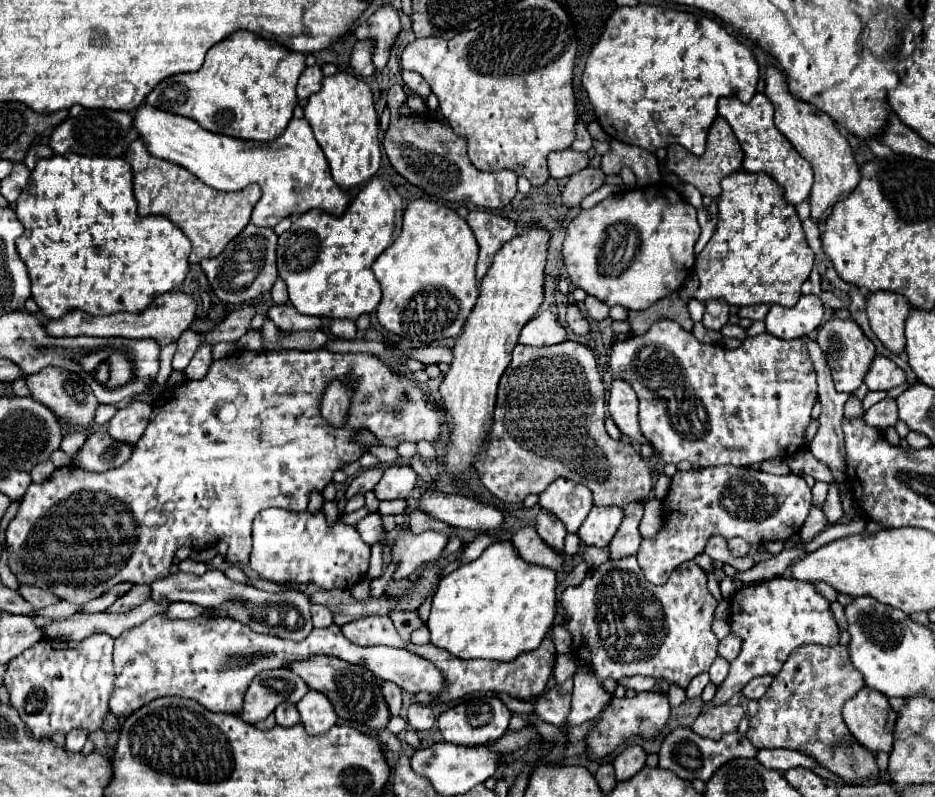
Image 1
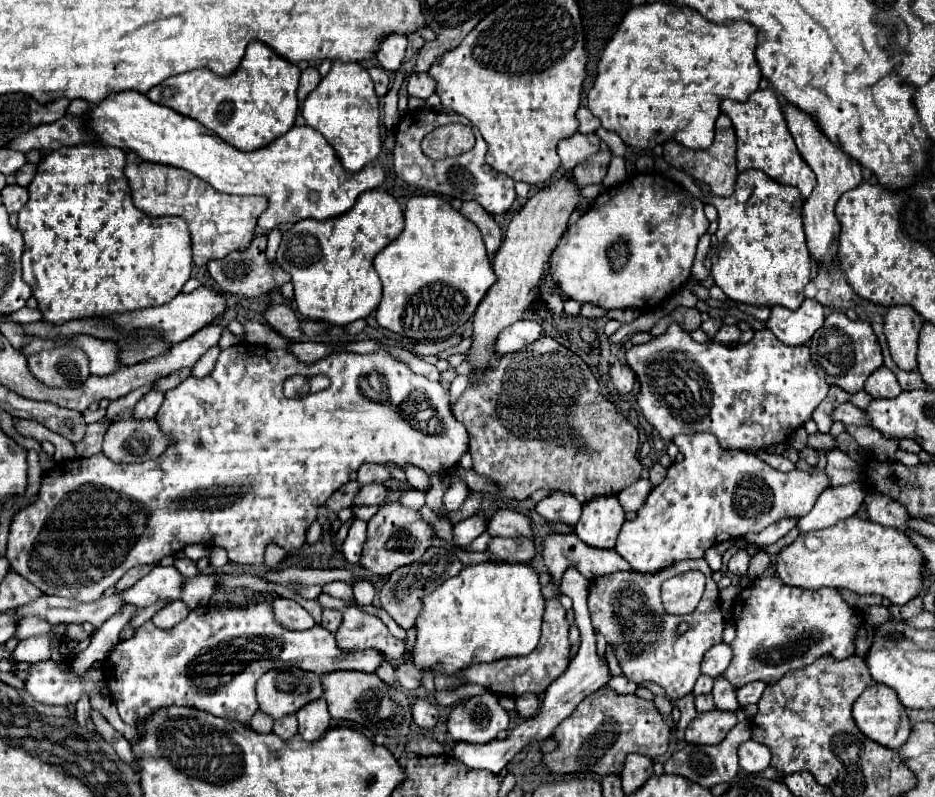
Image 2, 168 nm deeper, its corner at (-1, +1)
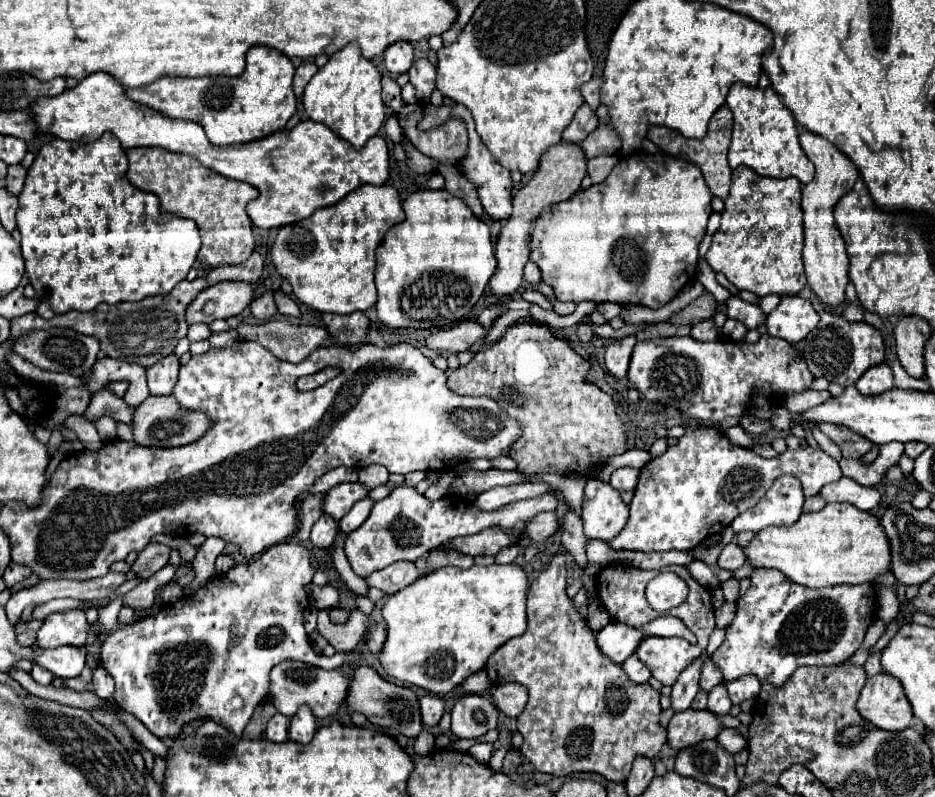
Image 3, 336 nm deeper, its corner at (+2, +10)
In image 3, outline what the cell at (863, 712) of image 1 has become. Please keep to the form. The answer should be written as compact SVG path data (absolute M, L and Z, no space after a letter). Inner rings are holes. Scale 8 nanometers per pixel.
M885 672L867 678L857 700L857 710L867 722L887 732L905 730L913 720L913 710L901 682Z

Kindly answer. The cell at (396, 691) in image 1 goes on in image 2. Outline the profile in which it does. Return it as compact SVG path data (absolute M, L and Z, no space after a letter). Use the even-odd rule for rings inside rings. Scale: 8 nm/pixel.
M386 661L386 663L382 663L378 669L376 669L376 675L382 679L382 681L386 681L388 685L392 685L394 681L396 681L396 671L394 671L394 667Z

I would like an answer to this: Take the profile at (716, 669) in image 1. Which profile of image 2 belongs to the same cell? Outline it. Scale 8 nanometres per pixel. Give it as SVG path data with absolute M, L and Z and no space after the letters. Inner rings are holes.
M716 677L712 695L714 695L716 709L720 709L720 711L736 711L740 707L738 699L736 699L736 689L722 677Z

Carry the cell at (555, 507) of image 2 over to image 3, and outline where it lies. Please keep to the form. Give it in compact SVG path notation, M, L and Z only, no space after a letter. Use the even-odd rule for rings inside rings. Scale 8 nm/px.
M401 485L391 491L387 498L375 502L369 518L351 532L345 540L345 554L357 576L367 576L375 570L381 570L399 560L417 560L425 556L429 550L437 548L437 544L449 542L457 536L469 536L481 532L491 526L499 526L511 532L521 534L521 528L529 518L539 512L555 510L559 504L555 494L541 494L531 500L519 500L509 506L503 506L493 512L477 512L473 506L461 506L453 498L445 496L441 500L427 500L414 487Z

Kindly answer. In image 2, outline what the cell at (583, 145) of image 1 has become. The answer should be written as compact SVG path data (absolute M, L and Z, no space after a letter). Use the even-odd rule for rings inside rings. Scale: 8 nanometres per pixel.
M580 107L576 117L580 121L580 131L582 133L592 133L592 131L596 131L600 127L600 119L596 119L586 107Z

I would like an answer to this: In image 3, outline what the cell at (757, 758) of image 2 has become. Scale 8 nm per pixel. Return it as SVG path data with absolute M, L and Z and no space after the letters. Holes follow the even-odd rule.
M733 728L723 730L715 740L717 740L727 752L731 752L731 754L737 754L737 752L741 752L741 750L747 746L745 736L743 736L739 730L733 730Z

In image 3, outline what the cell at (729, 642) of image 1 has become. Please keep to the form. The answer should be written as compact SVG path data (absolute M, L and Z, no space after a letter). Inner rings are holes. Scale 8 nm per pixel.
M703 652L699 656L699 660L695 660L689 668L685 668L685 672L681 672L679 680L673 684L673 692L671 692L673 712L683 712L691 706L691 702L699 690L699 676L701 676L701 668L707 658L709 658L709 654Z

